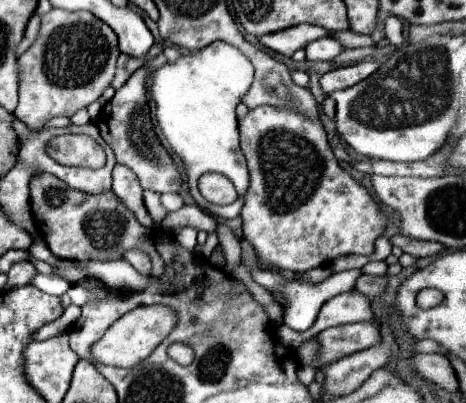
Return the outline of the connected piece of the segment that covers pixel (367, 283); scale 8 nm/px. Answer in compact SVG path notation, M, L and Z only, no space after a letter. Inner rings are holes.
M362 274L362 278L356 282L356 289L372 300L386 290L386 284L388 284L388 280L384 276Z

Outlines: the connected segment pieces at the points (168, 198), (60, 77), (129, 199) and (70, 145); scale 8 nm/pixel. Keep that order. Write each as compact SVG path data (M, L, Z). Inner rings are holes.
M162 194L162 204L164 204L164 208L166 208L168 212L174 212L174 210L182 208L184 200L182 200L180 194Z
M52 8L42 16L40 34L34 44L20 56L20 86L14 116L32 130L40 130L56 116L70 118L76 110L96 102L112 84L118 56L118 38L108 24L90 12L66 12Z
M118 164L114 168L114 186L112 186L112 192L118 196L118 200L122 204L126 204L134 216L138 218L138 222L144 226L144 228L152 228L152 216L148 214L144 202L142 202L142 188L134 176L132 170L124 168L122 164Z
M65 134L53 138L46 148L49 156L66 166L100 168L104 164L104 150L90 136Z

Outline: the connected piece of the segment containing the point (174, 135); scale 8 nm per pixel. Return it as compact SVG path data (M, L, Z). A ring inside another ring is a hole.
M212 42L210 46L206 46L204 50L198 50L196 54L188 54L188 56L182 56L178 62L174 64L164 64L156 70L152 70L152 86L150 86L150 92L156 100L156 106L158 106L158 124L164 132L164 136L168 138L172 150L182 158L184 166L186 166L186 175L189 186L189 191L196 204L214 214L214 216L220 216L220 218L236 218L240 216L240 210L242 210L242 194L248 190L248 184L250 184L250 176L248 176L248 168L246 168L246 158L240 150L240 140L238 140L238 120L236 120L236 106L240 104L242 96L248 92L250 84L252 84L252 62L234 46L226 44L226 42ZM222 160L230 160L230 168L222 162ZM206 172L220 172L224 174L234 186L236 186L236 192L238 192L238 198L230 204L230 218L228 218L228 206L216 206L216 204L210 204L198 190L198 178Z

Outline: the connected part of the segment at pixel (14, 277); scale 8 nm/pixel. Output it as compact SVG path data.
M20 262L20 264L14 264L8 272L8 282L6 282L6 290L12 290L12 288L20 288L20 286L28 286L32 284L32 278L36 276L36 268L30 264L30 262Z

